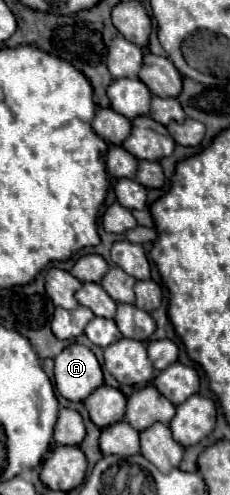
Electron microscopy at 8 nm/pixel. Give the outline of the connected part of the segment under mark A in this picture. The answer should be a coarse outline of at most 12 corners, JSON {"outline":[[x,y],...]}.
{"outline":[[69,345],[55,357],[55,385],[83,401],[103,385],[89,347]]}

